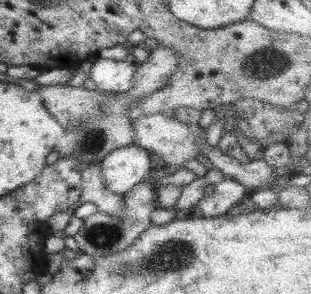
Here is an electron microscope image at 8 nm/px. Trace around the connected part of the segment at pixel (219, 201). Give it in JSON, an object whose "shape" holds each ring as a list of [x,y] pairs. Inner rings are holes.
{"shape":[[[225,178],[215,185],[212,193],[201,198],[191,212],[191,218],[201,217],[212,219],[223,216],[235,205],[244,201],[249,195],[246,186],[238,181]]]}

